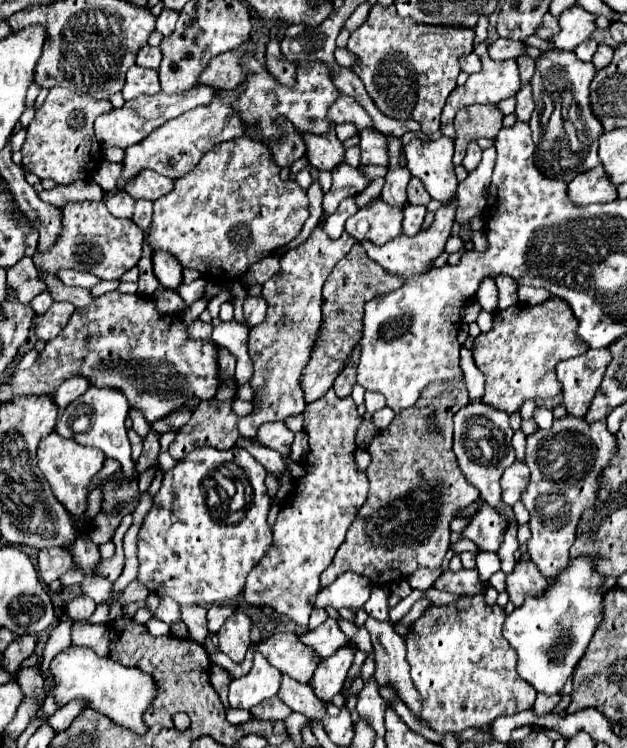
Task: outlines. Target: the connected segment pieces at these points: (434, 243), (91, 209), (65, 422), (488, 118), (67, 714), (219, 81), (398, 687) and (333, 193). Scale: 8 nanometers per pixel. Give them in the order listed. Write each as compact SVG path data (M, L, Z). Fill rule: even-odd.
M456 198L450 200L448 204L442 204L440 210L438 210L436 216L434 216L436 220L432 222L432 226L430 226L426 232L416 234L414 238L408 238L408 236L402 236L402 234L400 234L400 236L396 236L394 240L386 242L384 246L374 246L372 242L361 242L361 244L366 248L368 256L370 256L374 262L382 264L382 268L386 268L386 270L392 272L392 274L398 274L398 276L402 276L402 278L410 278L410 276L414 276L414 274L424 274L424 272L428 272L428 270L432 268L432 260L434 260L438 254L444 252L444 244L446 244L446 240L448 240L448 236L450 236L452 224L454 224L456 206L458 206Z
M70 202L62 210L62 234L52 246L50 252L46 254L34 254L34 264L42 270L56 272L60 268L74 268L80 272L90 272L98 276L100 280L120 280L124 272L134 268L138 260L142 258L142 244L144 244L144 232L132 222L132 220L122 220L116 216L110 216L106 212L104 202Z
M88 388L78 400L74 400L74 404L70 404L70 408L66 408L66 412L60 412L58 416L58 424L56 424L56 432L62 436L62 438L70 438L78 444L84 444L84 446L94 446L94 448L100 448L108 458L114 458L122 464L124 472L128 476L134 476L132 470L134 470L134 462L130 458L130 442L128 442L128 436L126 436L126 418L128 418L128 410L130 406L126 404L126 398L120 394L120 392L114 392L112 388ZM90 412L90 428L82 434L76 434L72 430L72 424L78 416Z
M472 104L472 106L462 108L453 121L456 130L454 166L462 163L466 153L466 144L470 140L476 140L480 136L494 140L502 128L502 118L504 118L504 114L500 112L500 108L496 104L484 104L484 106Z
M76 698L76 700L72 700L72 702L68 702L66 706L62 706L47 722L52 724L52 728L54 728L56 732L64 732L86 708L88 708L88 702L82 700L82 698Z
M236 48L234 52L222 52L220 56L214 56L210 64L202 70L198 84L214 86L214 88L236 88L242 82L242 68L238 68L238 56L242 56L242 48Z
M368 618L364 626L372 636L372 646L376 652L374 680L378 688L382 686L394 688L402 698L402 702L410 708L410 712L422 722L420 718L422 696L418 696L418 690L410 680L410 666L406 664L404 638L394 632L390 622L378 622L374 618Z
M340 164L334 172L334 184L330 188L330 192L324 196L324 214L332 214L338 204L348 198L348 196L358 196L368 184L370 180L364 176L364 172L360 168L352 168L348 164Z

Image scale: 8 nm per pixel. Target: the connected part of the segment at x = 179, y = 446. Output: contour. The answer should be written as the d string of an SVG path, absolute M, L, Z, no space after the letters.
M210 400L210 404L202 404L192 418L188 420L188 424L176 434L172 446L170 446L170 456L174 460L182 460L186 454L190 454L192 450L200 448L200 446L212 446L216 450L230 450L236 440L238 440L238 416L232 412L232 400L220 402L220 400Z

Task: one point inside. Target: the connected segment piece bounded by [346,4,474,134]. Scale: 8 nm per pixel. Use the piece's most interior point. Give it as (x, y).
(409, 69)

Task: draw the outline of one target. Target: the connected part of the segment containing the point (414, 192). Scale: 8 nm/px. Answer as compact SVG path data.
M412 178L410 184L408 184L408 204L428 204L432 198L430 194L426 192L424 184L418 180L418 178Z

